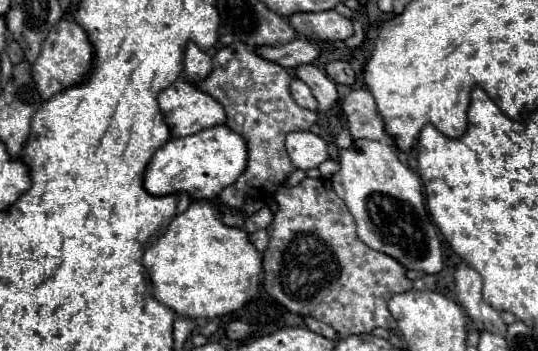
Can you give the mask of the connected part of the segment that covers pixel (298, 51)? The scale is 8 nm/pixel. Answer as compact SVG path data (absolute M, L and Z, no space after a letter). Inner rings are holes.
M295 38L289 44L283 46L257 46L255 52L261 58L267 58L269 62L275 62L283 68L295 68L299 64L311 64L319 56L319 52L325 46L317 46L309 42L307 38Z

